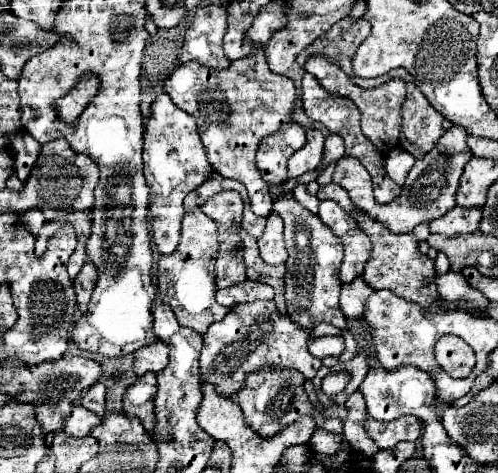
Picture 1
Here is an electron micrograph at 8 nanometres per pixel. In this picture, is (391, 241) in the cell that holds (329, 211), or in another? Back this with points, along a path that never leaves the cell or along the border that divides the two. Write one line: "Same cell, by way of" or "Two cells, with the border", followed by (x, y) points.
Two cells, with the border (320, 201), (334, 200), (337, 202), (339, 206), (342, 206), (347, 212), (354, 215), (359, 228), (371, 239), (371, 257), (361, 277)

